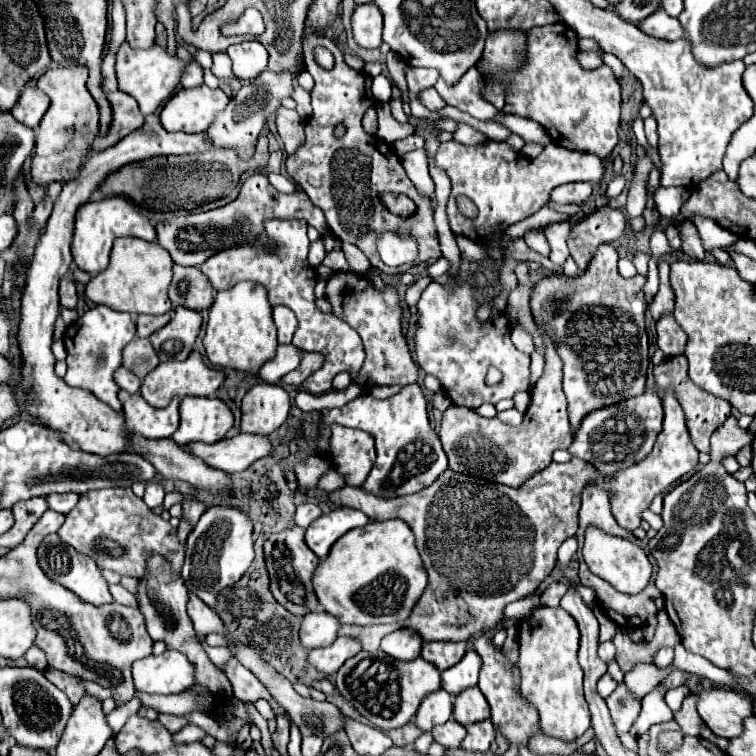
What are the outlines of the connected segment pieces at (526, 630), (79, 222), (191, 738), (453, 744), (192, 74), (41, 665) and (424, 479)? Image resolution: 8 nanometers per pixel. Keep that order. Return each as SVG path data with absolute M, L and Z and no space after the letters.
M540 606L520 622L518 670L522 696L538 710L540 728L546 736L566 742L576 740L590 728L590 712L582 692L582 666L578 664L580 630L564 608Z
M114 196L114 198L96 200L96 202L86 202L84 206L78 208L76 220L74 220L74 236L72 236L74 264L92 276L106 270L112 242L120 236L134 236L134 238L142 238L146 242L154 242L156 230L150 224L150 220L146 216L142 216L128 198Z
M186 724L182 730L178 730L178 732L174 734L174 738L176 738L176 742L190 744L190 742L196 742L196 740L200 740L204 734L206 734L204 730L200 730L200 728L192 726L192 724Z
M450 718L446 724L440 724L440 726L434 726L432 728L432 736L438 744L442 744L444 748L458 748L460 742L464 740L466 736L466 728L456 722L454 718Z
M192 62L184 76L182 76L182 86L184 88L196 88L196 86L202 86L204 84L204 72L202 72L202 66L198 62Z
M32 646L28 652L26 652L26 662L28 662L28 666L32 666L32 668L36 668L36 670L44 670L48 664L46 664L46 658L44 658L44 652L42 650L38 650L36 646Z
M408 384L388 400L376 400L368 394L362 394L342 408L322 410L322 422L320 422L322 438L320 438L318 450L324 454L330 454L328 438L330 438L330 424L334 422L370 432L376 440L378 458L362 488L368 494L374 494L378 498L396 498L396 496L414 494L426 488L428 484L432 484L448 468L448 458L442 450L438 434L430 428L426 406L428 406L428 400L422 386Z

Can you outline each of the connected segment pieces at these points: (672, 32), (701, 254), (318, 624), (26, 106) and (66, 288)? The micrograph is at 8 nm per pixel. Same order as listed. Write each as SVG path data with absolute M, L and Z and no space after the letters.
M660 10L652 16L648 16L646 20L642 20L640 28L646 34L652 34L654 38L664 38L664 40L672 40L672 42L686 38L684 26L680 26L680 20L668 16L664 10Z
M682 224L680 236L682 236L682 252L690 254L696 260L704 260L706 251L703 248L700 236L696 234L696 226Z
M310 612L304 616L300 626L300 640L306 648L330 646L338 638L340 622L328 612Z
M26 86L22 90L22 96L18 98L16 106L10 110L10 114L18 120L24 122L24 126L32 126L38 128L44 112L48 110L48 96L42 94L36 86Z
M62 278L60 280L60 306L62 308L76 308L78 296L76 296L76 284L74 280Z

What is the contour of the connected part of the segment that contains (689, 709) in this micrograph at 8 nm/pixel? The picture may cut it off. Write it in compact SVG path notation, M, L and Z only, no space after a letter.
M690 694L684 702L682 702L682 708L675 712L674 720L680 724L682 732L684 734L690 734L690 736L700 736L700 730L704 726L700 714L696 712L696 702L698 702L698 696L696 694Z

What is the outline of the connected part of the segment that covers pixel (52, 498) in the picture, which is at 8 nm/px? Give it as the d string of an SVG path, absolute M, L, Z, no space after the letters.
M68 492L68 494L50 494L46 498L46 502L48 502L50 510L56 510L60 514L68 514L76 506L76 502L78 502L78 494L74 494L74 492Z

